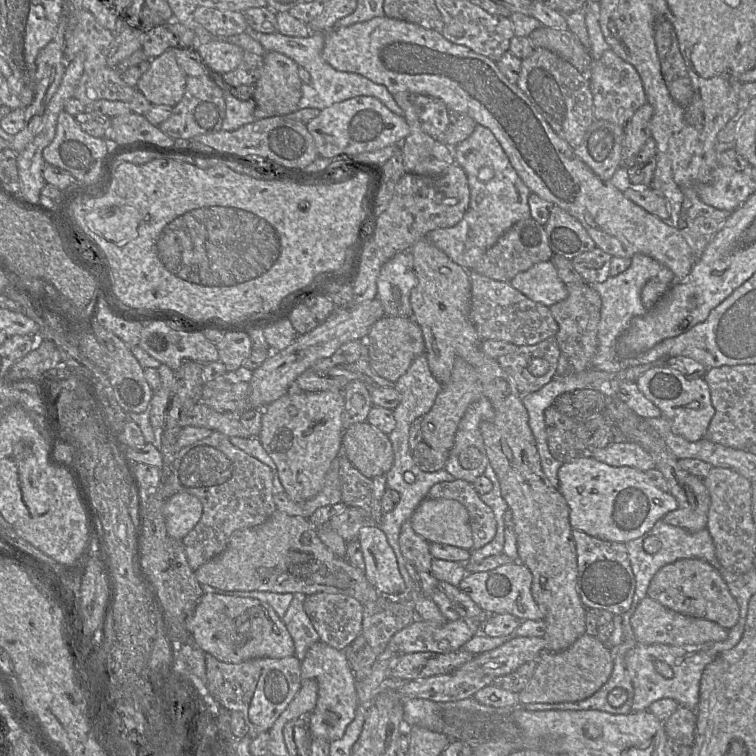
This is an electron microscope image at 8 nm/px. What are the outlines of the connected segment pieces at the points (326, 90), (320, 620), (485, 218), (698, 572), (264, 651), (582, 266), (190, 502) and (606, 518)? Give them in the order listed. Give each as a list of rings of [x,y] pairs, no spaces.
[[[251,29],[249,35],[258,41],[266,52],[279,52],[294,60],[299,67],[305,68],[311,75],[309,84],[302,83],[302,107],[318,107],[327,109],[334,103],[342,102],[358,96],[371,96],[379,99],[391,112],[404,117],[404,111],[399,107],[394,97],[383,85],[373,83],[360,74],[350,72],[340,72],[328,64],[322,51],[326,33],[312,33],[307,37],[292,37],[282,35],[279,32],[261,33]]]
[[[336,593],[306,595],[304,610],[320,640],[344,651],[361,634],[363,605],[355,598]]]
[[[477,124],[473,133],[453,148],[455,162],[460,165],[468,179],[470,203],[463,218],[456,225],[430,231],[425,237],[442,250],[454,263],[470,270],[497,240],[516,222],[531,217],[528,198],[530,189],[521,180],[494,134],[485,126]]]
[[[681,559],[662,567],[652,578],[647,596],[680,614],[713,621],[726,630],[739,620],[739,606],[719,571],[702,559]]]
[[[204,594],[193,614],[186,619],[186,628],[196,646],[226,663],[238,664],[254,658],[285,658],[295,655],[293,639],[282,619],[269,604],[255,598]]]
[[[598,247],[571,260],[574,269],[587,284],[601,283],[610,277],[612,256]]]
[[[179,492],[171,496],[163,506],[168,535],[177,541],[182,541],[197,525],[202,511],[202,503],[192,494]]]
[[[587,454],[571,462],[563,463],[558,470],[558,490],[570,509],[572,529],[607,541],[627,543],[648,532],[665,514],[678,506],[676,498],[654,486],[646,473],[632,467],[613,467]]]

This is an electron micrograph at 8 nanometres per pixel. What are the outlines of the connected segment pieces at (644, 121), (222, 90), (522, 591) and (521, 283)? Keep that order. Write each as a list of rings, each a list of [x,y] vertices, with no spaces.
[[[649,103],[641,106],[633,117],[624,126],[622,141],[623,166],[629,166],[634,158],[651,137],[650,122],[653,116],[653,107]]]
[[[216,75],[214,84],[223,100],[225,118],[222,123],[223,131],[233,131],[252,121],[253,100],[237,101],[228,92],[229,83],[222,75]]]
[[[521,562],[499,566],[485,572],[468,573],[458,588],[488,615],[511,614],[519,620],[543,620],[544,613],[532,596],[533,575]]]
[[[551,261],[533,265],[515,275],[509,283],[528,299],[548,308],[568,296],[566,285]]]

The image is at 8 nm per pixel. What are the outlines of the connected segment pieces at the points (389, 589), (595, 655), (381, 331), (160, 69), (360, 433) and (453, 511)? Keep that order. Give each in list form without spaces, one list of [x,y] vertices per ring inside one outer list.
[[[363,526],[357,540],[363,553],[367,580],[382,594],[403,593],[406,585],[385,533],[376,526]]]
[[[584,634],[569,648],[559,651],[543,651],[537,658],[537,666],[526,687],[518,693],[520,706],[532,703],[562,703],[582,701],[597,692],[613,672],[613,654],[610,648],[596,636]]]
[[[384,315],[370,327],[366,345],[373,371],[394,383],[408,370],[415,358],[425,354],[421,329],[413,318],[407,317]]]
[[[166,53],[150,61],[150,67],[139,79],[136,90],[152,105],[174,107],[184,95],[186,82],[187,78]]]
[[[367,420],[350,425],[342,436],[342,454],[364,476],[386,475],[394,462],[389,436]]]
[[[425,498],[412,515],[414,531],[429,543],[473,550],[469,513],[453,499]]]

